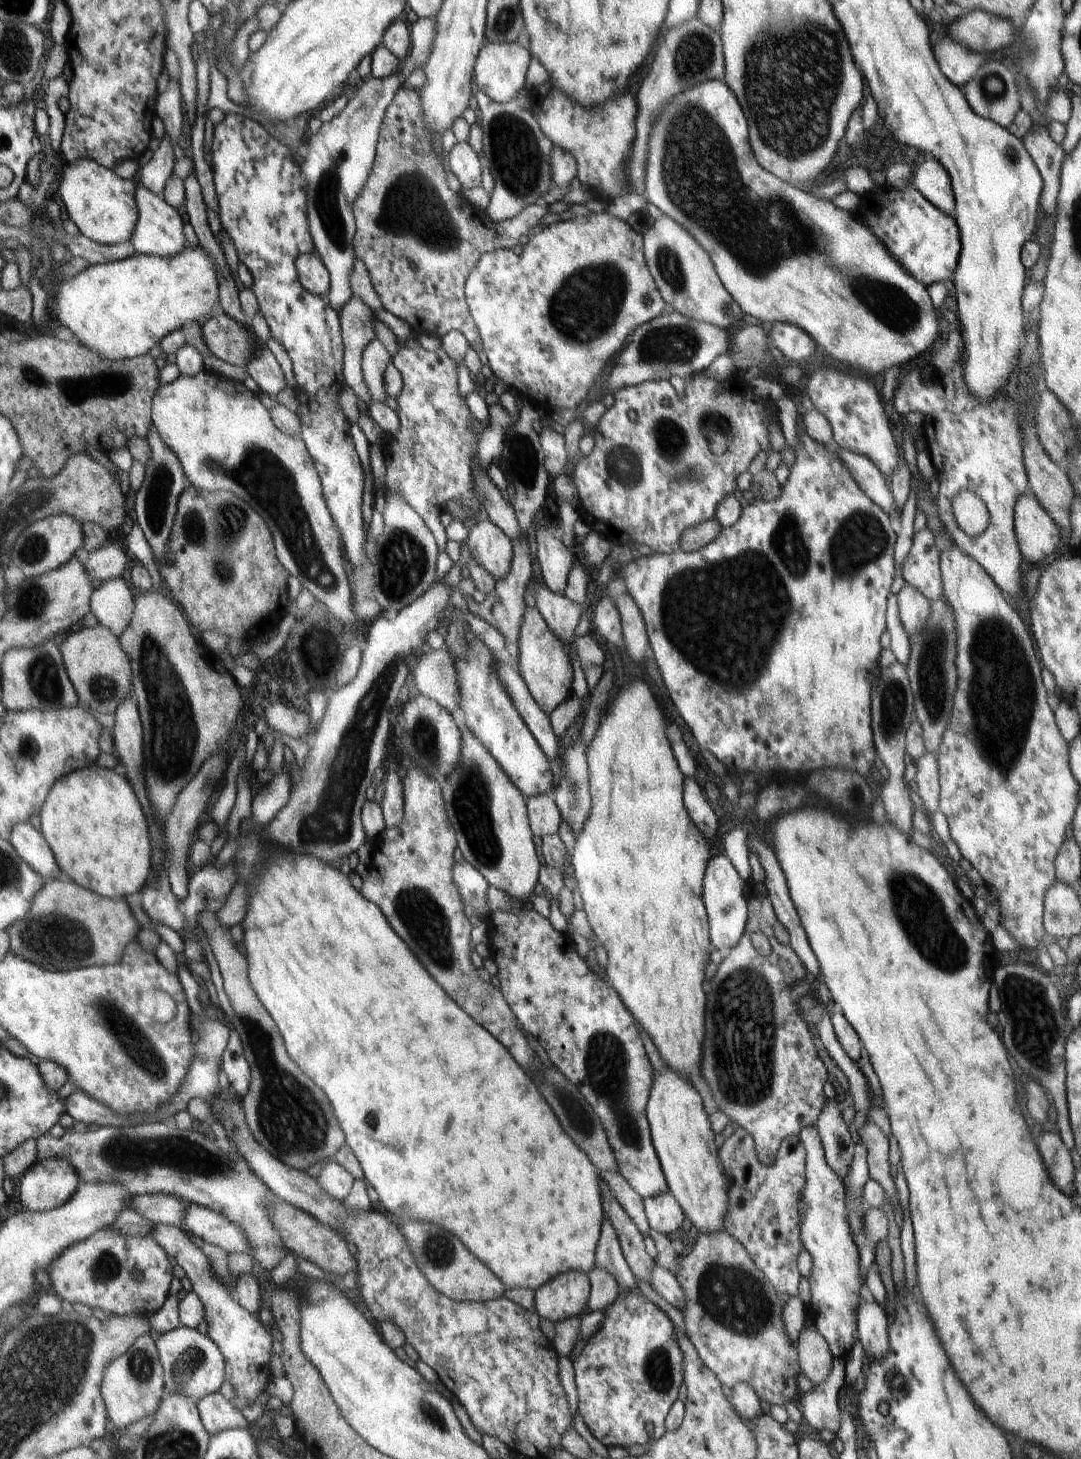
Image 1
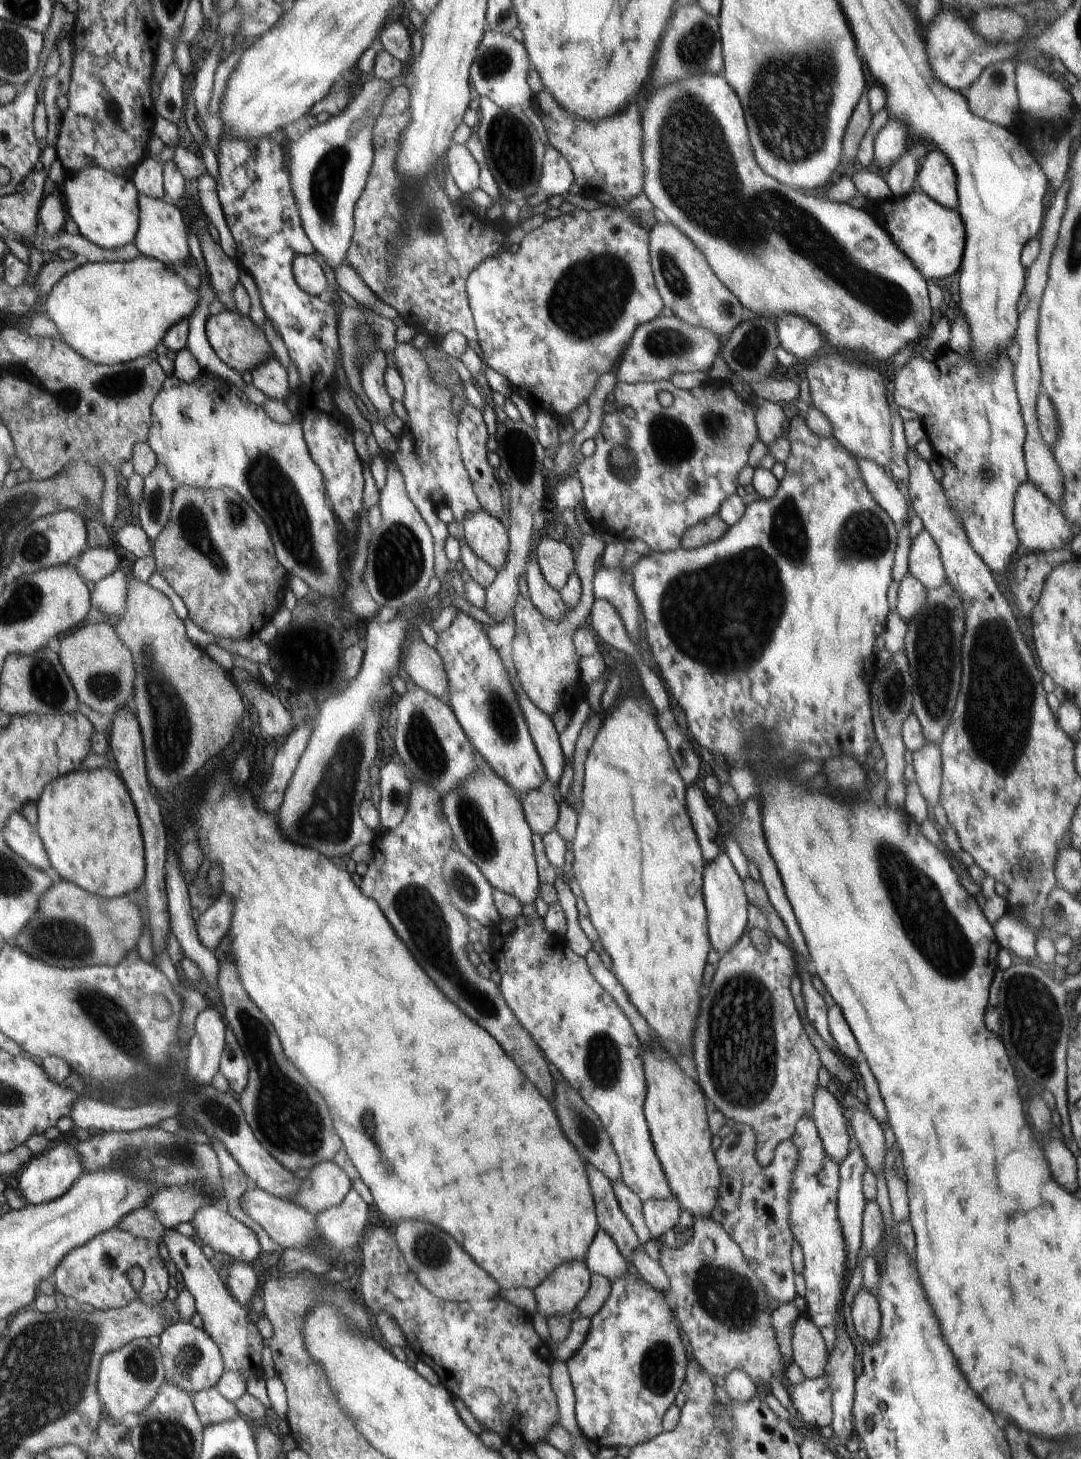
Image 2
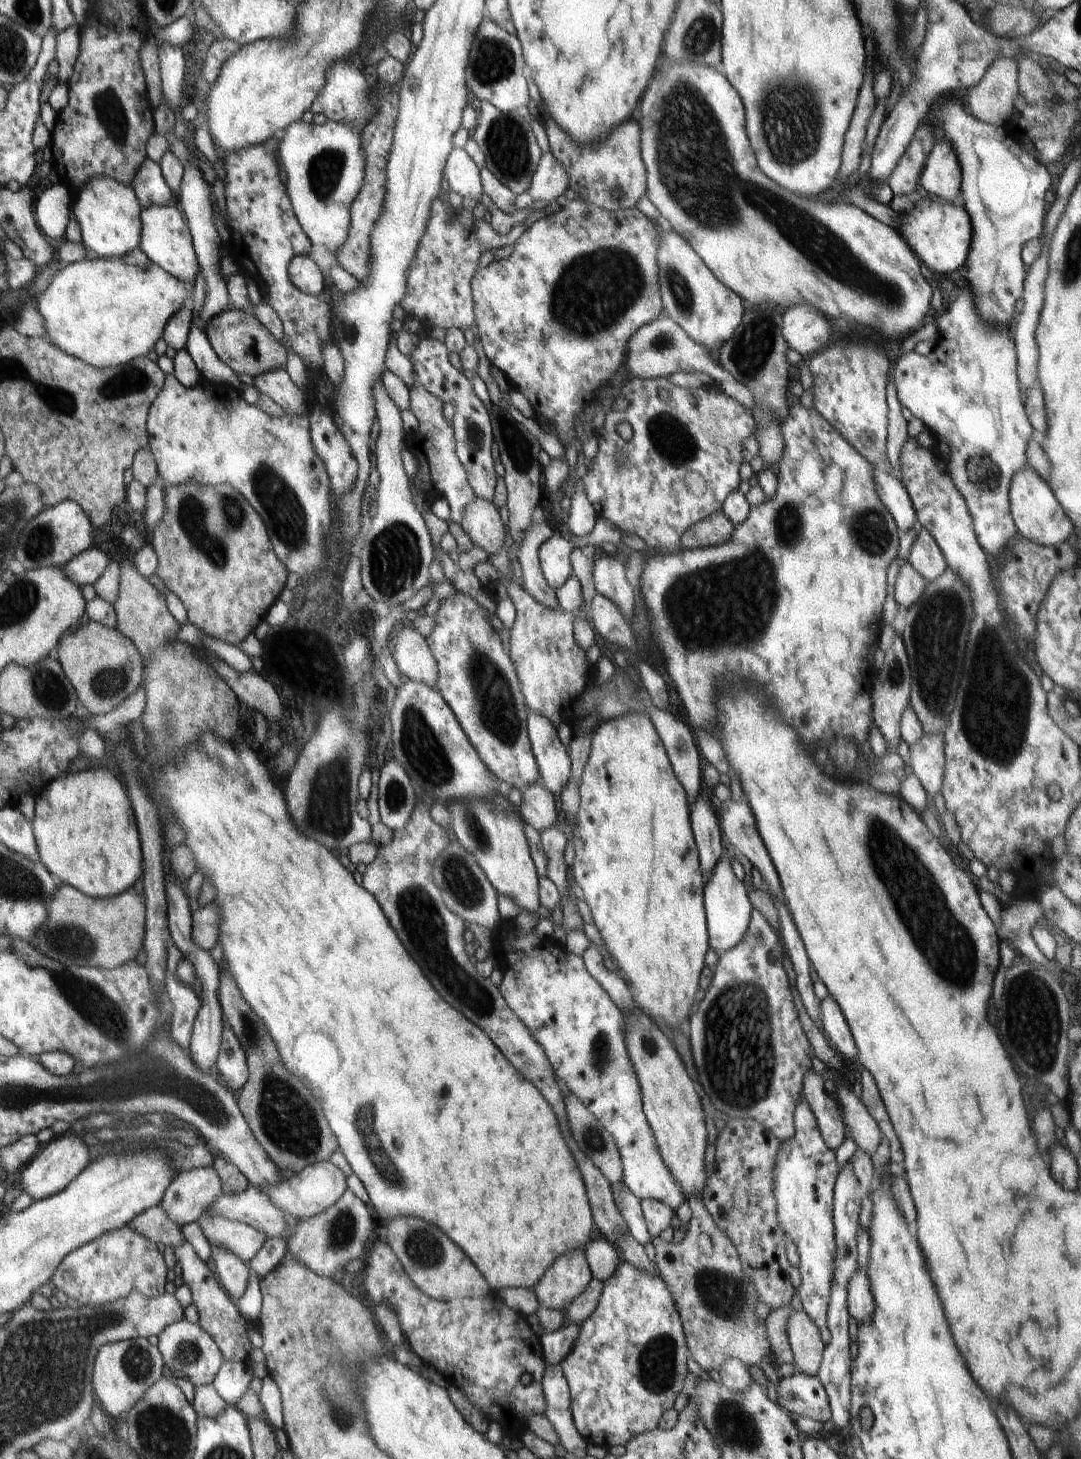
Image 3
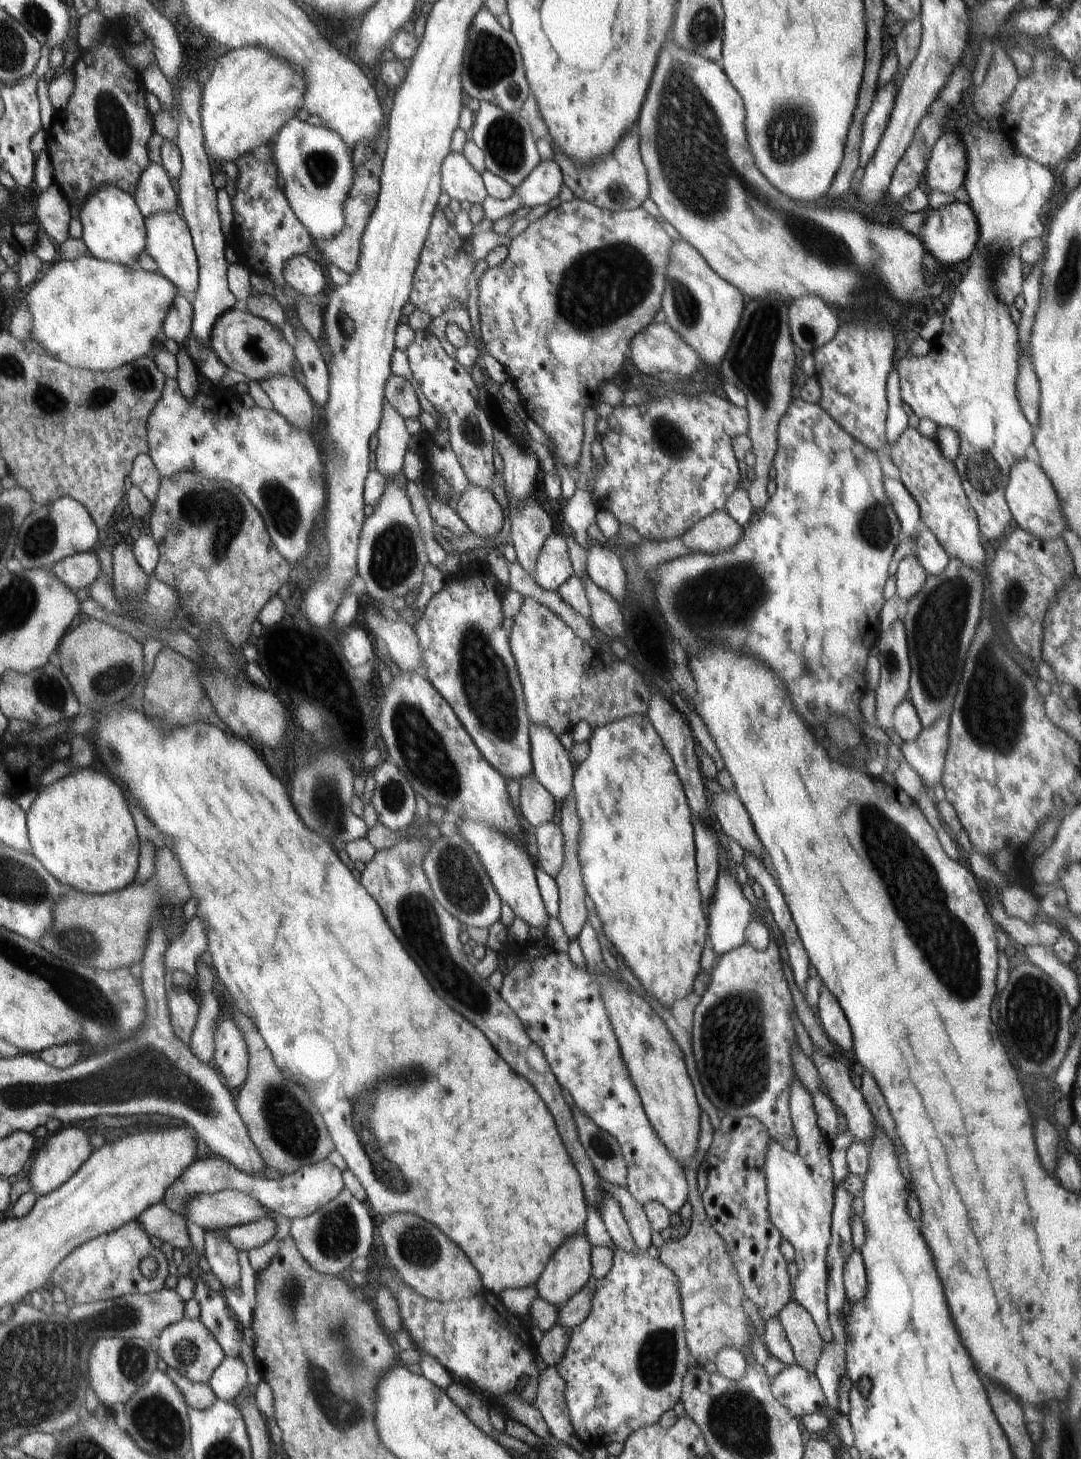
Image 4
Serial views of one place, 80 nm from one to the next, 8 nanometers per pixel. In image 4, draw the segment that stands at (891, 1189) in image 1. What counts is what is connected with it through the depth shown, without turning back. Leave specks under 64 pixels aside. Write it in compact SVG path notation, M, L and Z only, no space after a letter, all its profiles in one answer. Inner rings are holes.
M816 1048L812 1062L821 1082L828 1087L828 1096L846 1118L847 1133L869 1147L875 1135L876 1122L862 1093L852 1084L846 1065L842 1061L826 1056Z

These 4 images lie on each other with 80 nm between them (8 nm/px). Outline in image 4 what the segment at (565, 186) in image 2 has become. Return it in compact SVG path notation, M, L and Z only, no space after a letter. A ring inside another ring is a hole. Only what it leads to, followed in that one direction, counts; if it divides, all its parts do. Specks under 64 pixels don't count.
M541 160L536 168L522 181L516 189L523 206L535 207L548 204L560 194L563 184L563 174L559 164L554 160Z

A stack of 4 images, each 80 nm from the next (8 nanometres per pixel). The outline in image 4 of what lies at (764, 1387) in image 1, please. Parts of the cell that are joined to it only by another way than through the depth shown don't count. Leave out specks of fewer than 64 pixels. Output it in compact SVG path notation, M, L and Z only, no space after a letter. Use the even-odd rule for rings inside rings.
M701 1110L700 1118L700 1136L699 1147L696 1156L684 1166L685 1179L687 1180L687 1200L692 1206L693 1213L691 1215L691 1226L687 1234L680 1240L664 1240L662 1235L657 1232L651 1234L651 1244L658 1251L658 1260L664 1263L677 1277L679 1283L679 1295L681 1298L681 1307L685 1324L685 1341L690 1352L692 1362L704 1366L706 1362L715 1362L717 1355L724 1347L731 1346L737 1351L741 1351L746 1346L750 1347L750 1317L744 1312L742 1302L748 1299L745 1293L745 1288L738 1276L737 1268L734 1266L731 1259L729 1248L726 1246L723 1238L712 1228L709 1221L709 1216L703 1207L701 1192L696 1184L696 1176L699 1166L704 1159L704 1155L711 1147L713 1134L715 1130L710 1125L710 1121L706 1111Z

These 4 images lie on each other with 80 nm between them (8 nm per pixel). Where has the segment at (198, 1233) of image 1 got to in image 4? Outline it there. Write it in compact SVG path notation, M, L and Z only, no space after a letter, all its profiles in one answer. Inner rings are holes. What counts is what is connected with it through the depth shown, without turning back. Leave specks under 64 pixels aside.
M266 1216L253 1223L234 1225L220 1230L237 1251L248 1253L252 1248L258 1248L272 1239L276 1234L276 1223L270 1216Z

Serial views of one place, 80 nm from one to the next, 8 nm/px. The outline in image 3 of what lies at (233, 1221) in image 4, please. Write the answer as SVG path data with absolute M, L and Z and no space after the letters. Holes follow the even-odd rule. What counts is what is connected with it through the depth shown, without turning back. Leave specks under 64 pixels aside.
M254 1185L234 1196L222 1195L204 1212L222 1215L233 1221L246 1223L262 1231L267 1238L290 1237L295 1233L300 1218L284 1212Z

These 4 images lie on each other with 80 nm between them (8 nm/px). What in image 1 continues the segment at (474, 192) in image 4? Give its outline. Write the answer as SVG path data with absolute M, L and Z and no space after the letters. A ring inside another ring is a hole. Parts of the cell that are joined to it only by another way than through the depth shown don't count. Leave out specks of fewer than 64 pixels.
M457 142L448 154L450 168L462 184L462 189L481 186L481 164L468 142Z

